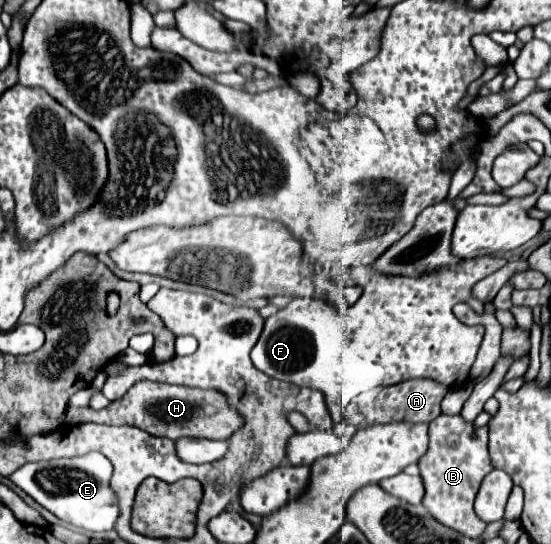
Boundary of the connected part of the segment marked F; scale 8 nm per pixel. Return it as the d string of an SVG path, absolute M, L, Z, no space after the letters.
M294 298L284 310L266 318L264 330L252 348L254 366L270 378L320 390L336 424L342 422L346 404L360 388L338 376L338 344L348 344L340 322L342 316L332 304L316 298Z

